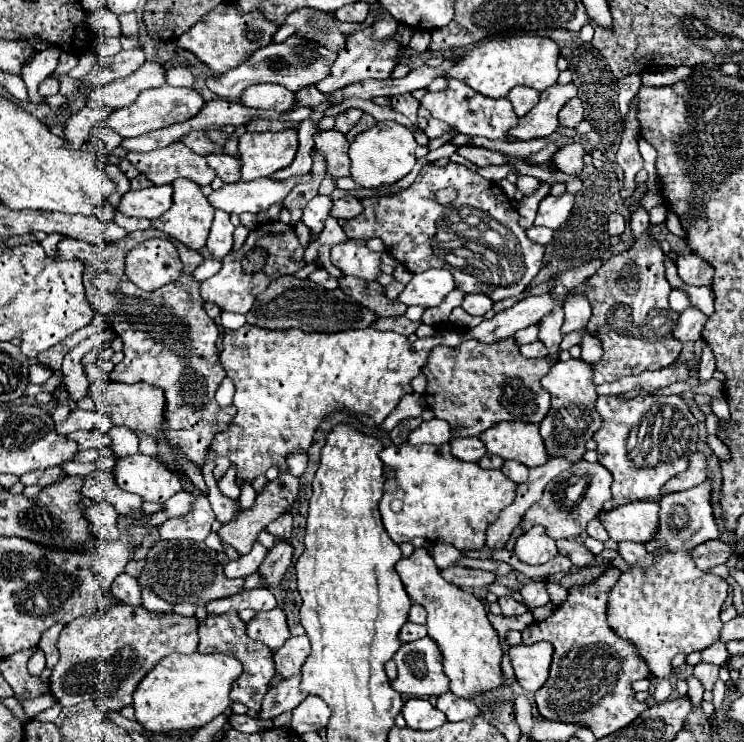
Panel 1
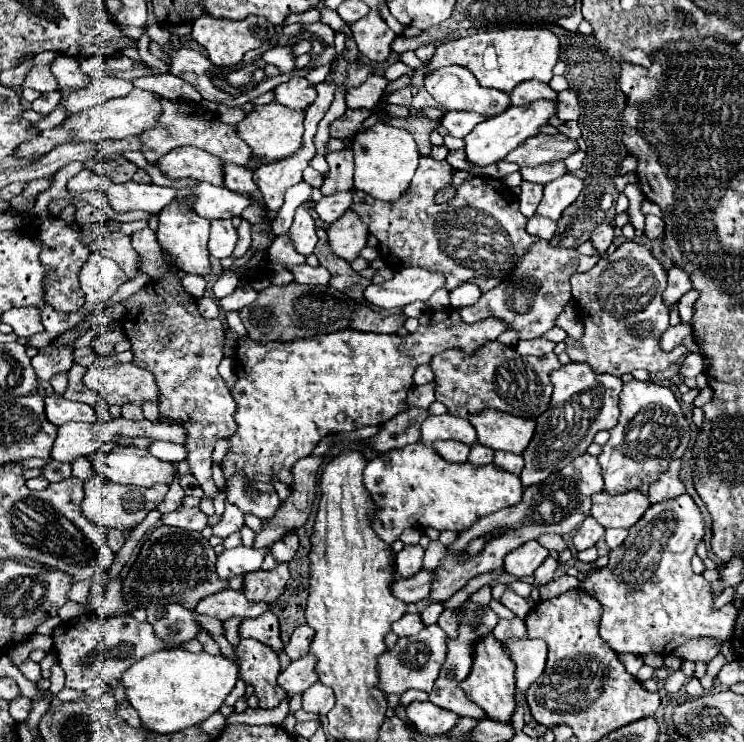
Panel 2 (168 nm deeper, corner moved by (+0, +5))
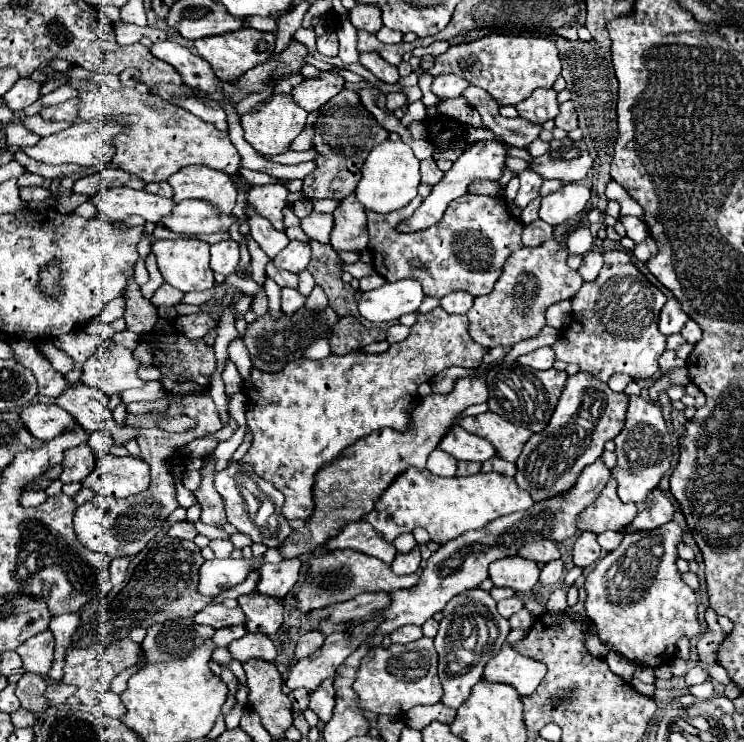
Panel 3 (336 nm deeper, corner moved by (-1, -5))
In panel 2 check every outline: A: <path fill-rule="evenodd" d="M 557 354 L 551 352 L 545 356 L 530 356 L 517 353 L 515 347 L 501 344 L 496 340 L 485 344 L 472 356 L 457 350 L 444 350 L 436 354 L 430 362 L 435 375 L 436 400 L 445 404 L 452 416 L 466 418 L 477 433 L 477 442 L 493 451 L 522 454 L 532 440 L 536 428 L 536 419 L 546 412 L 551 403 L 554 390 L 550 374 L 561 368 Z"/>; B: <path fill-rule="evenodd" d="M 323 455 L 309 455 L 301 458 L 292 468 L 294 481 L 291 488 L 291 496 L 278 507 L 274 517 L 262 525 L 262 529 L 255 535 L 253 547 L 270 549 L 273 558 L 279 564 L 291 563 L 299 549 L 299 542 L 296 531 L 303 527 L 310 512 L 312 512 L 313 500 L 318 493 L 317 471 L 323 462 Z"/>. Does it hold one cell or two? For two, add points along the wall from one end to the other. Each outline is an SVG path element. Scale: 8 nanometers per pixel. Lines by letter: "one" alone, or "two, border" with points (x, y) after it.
A: two, border (467, 418), (477, 411), (492, 407), (535, 421)
B: two, border (295, 532), (289, 532), (281, 536), (270, 548)

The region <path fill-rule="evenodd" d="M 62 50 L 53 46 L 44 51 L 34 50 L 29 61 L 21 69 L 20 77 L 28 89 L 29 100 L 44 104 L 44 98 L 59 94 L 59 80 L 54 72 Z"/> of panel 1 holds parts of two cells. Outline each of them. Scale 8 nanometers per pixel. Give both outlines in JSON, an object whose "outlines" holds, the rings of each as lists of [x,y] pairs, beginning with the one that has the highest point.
{"outlines":[[[[53,46],[44,51],[34,50],[29,61],[21,69],[20,77],[28,89],[29,100],[34,104],[44,104],[44,96],[38,92],[41,81],[54,75],[62,50]]],[[[52,75],[48,79],[41,81],[41,84],[38,85],[38,92],[44,97],[57,95],[60,90],[59,85],[59,80],[56,79],[55,75]]]]}

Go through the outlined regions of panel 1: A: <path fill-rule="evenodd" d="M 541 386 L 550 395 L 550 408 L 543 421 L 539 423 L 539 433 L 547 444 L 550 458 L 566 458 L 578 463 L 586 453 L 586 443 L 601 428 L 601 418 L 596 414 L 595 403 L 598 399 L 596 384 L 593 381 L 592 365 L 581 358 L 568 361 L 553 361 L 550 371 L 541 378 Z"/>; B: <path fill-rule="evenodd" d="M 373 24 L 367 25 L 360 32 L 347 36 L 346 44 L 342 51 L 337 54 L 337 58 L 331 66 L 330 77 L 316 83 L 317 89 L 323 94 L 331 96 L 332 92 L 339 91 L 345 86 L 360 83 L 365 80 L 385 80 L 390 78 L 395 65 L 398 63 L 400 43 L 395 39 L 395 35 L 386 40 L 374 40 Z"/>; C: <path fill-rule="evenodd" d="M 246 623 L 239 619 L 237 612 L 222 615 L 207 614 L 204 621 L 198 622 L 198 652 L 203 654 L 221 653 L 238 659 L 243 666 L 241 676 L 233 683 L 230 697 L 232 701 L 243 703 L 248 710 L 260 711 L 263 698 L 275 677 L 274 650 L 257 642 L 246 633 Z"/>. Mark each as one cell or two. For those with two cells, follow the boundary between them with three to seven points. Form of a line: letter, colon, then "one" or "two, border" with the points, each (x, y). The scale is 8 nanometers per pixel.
A: one
B: one
C: one

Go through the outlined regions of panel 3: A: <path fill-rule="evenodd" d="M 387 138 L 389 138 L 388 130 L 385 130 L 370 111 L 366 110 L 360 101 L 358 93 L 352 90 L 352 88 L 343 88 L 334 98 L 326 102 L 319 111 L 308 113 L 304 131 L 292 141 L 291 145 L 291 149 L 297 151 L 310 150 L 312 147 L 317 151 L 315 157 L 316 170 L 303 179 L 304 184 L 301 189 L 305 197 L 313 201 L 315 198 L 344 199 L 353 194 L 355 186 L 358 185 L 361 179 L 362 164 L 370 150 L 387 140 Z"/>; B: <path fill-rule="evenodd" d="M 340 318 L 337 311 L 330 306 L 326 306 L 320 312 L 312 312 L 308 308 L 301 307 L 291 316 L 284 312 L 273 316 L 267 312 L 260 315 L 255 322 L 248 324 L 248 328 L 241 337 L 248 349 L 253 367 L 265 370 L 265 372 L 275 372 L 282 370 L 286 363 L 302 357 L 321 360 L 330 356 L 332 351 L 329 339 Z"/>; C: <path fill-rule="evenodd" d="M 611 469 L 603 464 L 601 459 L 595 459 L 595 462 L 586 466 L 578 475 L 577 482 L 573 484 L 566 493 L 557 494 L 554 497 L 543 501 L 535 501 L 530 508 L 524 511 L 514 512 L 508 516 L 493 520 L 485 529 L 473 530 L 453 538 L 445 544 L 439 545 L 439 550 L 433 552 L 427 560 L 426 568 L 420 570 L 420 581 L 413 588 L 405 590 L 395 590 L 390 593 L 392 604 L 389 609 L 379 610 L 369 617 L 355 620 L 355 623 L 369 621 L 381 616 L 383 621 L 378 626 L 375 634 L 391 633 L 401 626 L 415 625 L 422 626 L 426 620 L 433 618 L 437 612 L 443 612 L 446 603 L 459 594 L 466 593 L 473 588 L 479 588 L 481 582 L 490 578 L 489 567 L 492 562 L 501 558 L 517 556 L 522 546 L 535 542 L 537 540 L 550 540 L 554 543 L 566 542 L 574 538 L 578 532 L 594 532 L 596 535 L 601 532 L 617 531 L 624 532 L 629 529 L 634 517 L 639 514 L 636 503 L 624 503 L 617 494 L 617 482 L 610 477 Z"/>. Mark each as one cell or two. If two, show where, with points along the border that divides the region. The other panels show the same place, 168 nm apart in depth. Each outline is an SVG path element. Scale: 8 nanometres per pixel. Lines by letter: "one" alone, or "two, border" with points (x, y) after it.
A: two, border (319, 111), (313, 122), (314, 134), (311, 140), (313, 146)
B: two, border (328, 339), (326, 337), (316, 339), (303, 352), (304, 356)
C: two, border (610, 477), (598, 495), (579, 514), (576, 525), (580, 531)

